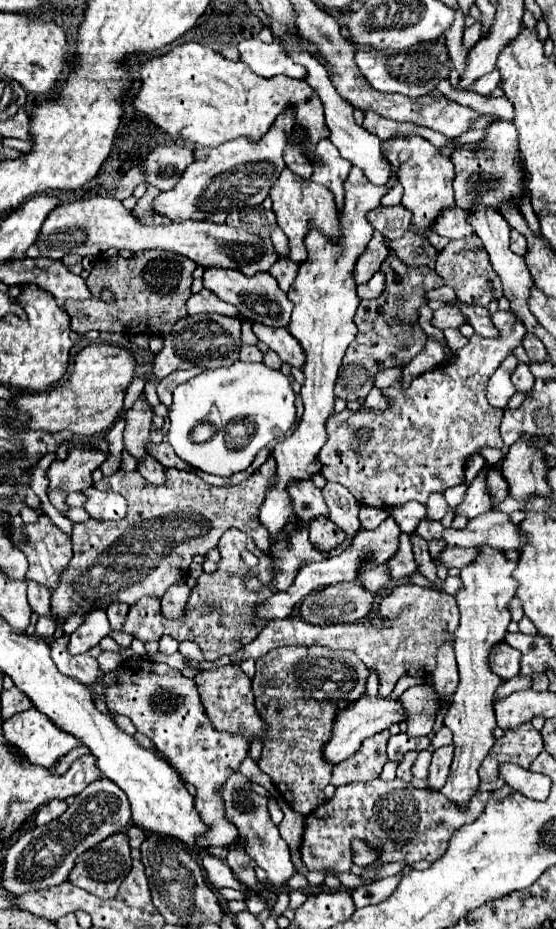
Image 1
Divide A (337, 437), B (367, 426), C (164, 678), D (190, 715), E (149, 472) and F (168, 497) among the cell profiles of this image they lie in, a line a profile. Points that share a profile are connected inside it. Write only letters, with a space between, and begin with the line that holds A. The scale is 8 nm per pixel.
A B
C D
E
F

